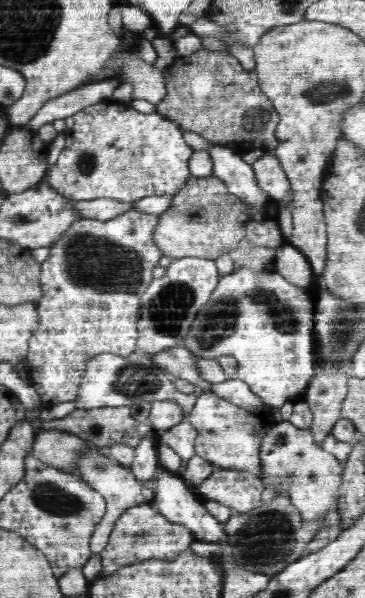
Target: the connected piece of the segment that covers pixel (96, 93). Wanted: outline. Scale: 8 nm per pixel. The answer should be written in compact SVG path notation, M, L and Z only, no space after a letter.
M98 81L86 83L81 89L63 93L44 103L39 112L23 128L37 132L45 125L53 124L57 119L75 116L85 108L101 107L111 100L113 90L118 86L119 81Z

